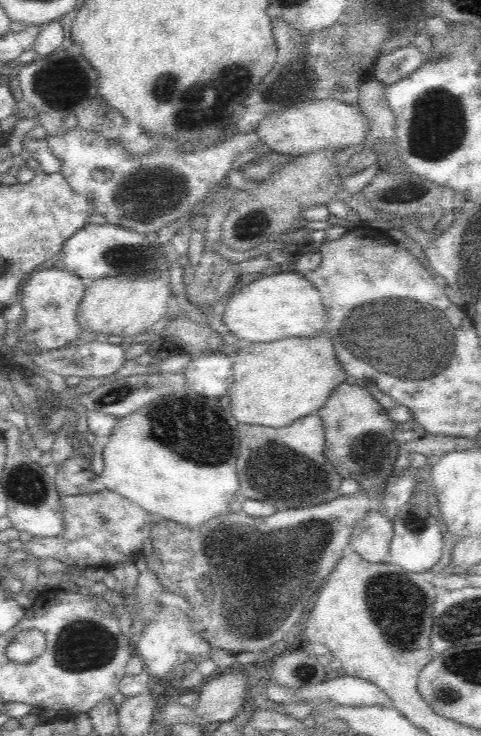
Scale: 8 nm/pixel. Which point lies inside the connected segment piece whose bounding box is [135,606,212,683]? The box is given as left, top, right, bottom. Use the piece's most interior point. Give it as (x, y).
(164, 642)

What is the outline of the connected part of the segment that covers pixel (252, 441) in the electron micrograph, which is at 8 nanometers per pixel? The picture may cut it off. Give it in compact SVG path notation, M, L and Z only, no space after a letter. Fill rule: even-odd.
M316 410L282 428L240 424L238 456L238 492L252 500L272 500L276 510L310 506L337 498L342 476L324 455L325 431Z

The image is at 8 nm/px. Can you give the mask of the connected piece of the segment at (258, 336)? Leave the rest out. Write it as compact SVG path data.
M317 248L306 250L306 256L293 256L296 272L275 273L272 276L258 276L248 286L235 287L225 300L225 309L221 316L223 324L228 326L230 335L250 342L274 342L288 336L314 336L325 330L326 310L322 296L316 287L303 277L305 272L314 270L321 261Z

